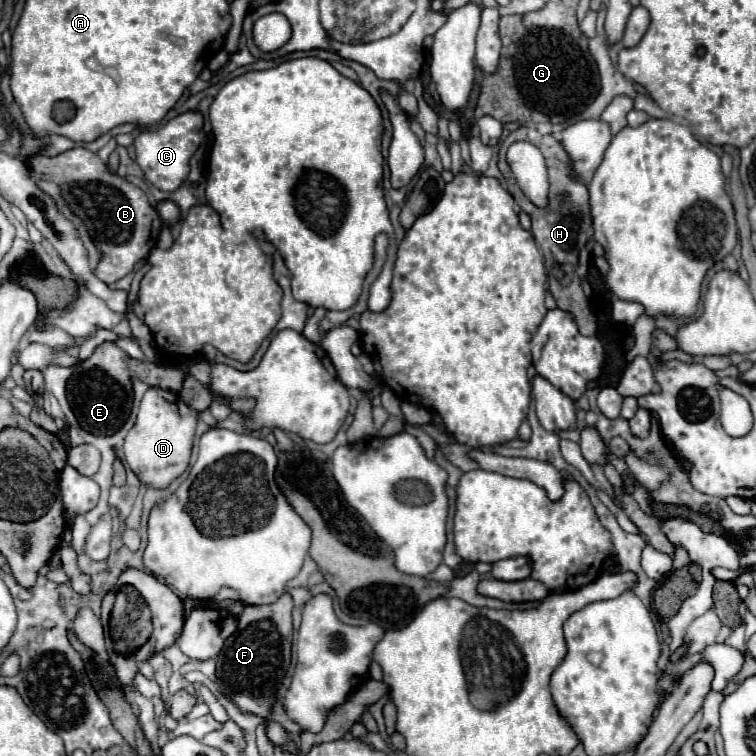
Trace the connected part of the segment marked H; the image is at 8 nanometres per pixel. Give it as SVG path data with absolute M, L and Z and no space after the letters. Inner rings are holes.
M520 127L520 129L512 131L502 141L500 151L498 151L498 169L504 175L504 183L506 183L508 193L516 199L520 209L526 211L530 215L530 219L532 219L532 235L534 235L534 241L538 243L538 247L542 249L542 253L544 253L546 269L548 269L548 285L550 285L548 289L550 289L552 297L556 299L556 305L562 311L568 311L568 313L574 315L578 331L582 335L594 335L596 333L596 317L594 317L594 313L590 309L590 301L584 295L584 291L580 287L580 279L576 275L578 251L586 245L586 241L592 239L592 217L590 217L590 207L588 207L588 189L586 189L586 185L582 185L582 183L578 183L578 181L574 181L570 177L570 173L572 173L570 157L566 155L560 141L554 139L552 135L542 135L540 131L536 131L532 127ZM516 141L530 141L546 157L546 165L548 165L548 173L550 173L550 207L546 207L546 209L540 209L540 207L532 205L524 197L524 193L516 185L514 175L508 169L506 149Z

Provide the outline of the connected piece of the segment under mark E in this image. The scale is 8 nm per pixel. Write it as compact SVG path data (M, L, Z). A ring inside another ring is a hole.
M102 343L68 379L68 401L80 427L94 435L116 433L130 415L132 407L132 369L130 357L116 343Z

